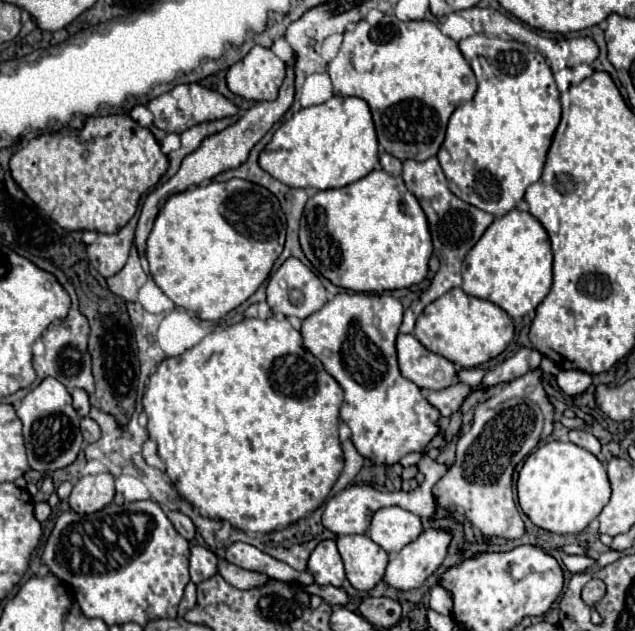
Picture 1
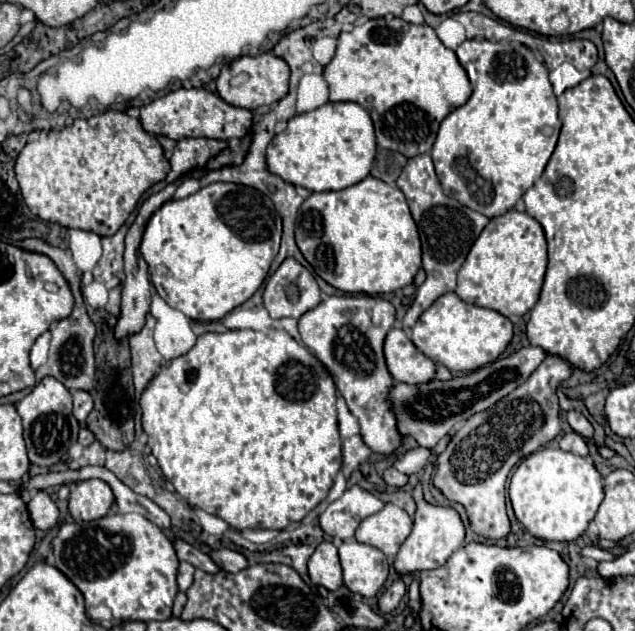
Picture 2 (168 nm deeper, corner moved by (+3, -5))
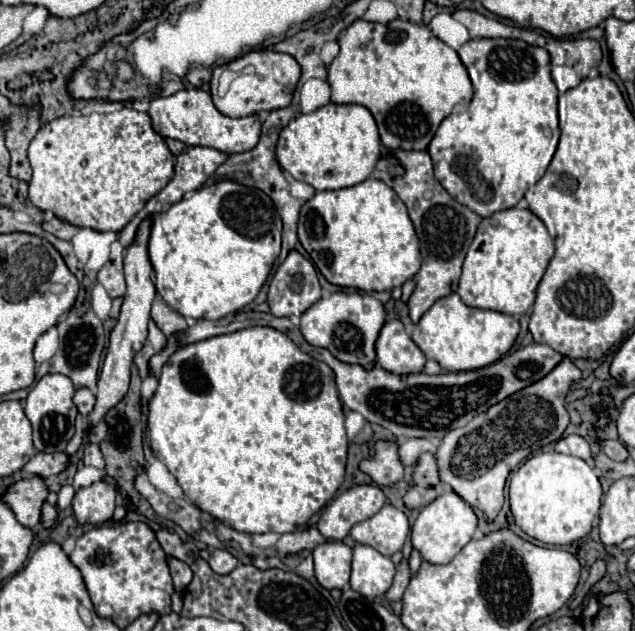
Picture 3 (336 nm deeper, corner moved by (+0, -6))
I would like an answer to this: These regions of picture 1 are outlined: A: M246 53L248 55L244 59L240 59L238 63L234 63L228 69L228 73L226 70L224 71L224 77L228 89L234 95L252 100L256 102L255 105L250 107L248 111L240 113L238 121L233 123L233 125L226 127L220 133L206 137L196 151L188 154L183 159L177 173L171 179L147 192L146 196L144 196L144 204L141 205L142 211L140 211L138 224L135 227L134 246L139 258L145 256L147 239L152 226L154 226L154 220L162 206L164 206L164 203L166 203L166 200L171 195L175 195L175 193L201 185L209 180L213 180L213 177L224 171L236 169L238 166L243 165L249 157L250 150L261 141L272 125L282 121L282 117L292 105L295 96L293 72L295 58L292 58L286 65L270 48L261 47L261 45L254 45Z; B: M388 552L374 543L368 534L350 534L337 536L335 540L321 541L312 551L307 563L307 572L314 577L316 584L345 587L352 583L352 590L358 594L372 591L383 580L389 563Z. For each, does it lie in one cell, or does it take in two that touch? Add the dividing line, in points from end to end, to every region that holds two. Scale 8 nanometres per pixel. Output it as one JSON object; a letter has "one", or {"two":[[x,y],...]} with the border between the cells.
{"A":{"two":[[287,65],[285,77],[279,87],[277,96],[274,99],[256,102]]},"B":{"two":[[335,540],[336,548],[342,560],[346,582]]}}

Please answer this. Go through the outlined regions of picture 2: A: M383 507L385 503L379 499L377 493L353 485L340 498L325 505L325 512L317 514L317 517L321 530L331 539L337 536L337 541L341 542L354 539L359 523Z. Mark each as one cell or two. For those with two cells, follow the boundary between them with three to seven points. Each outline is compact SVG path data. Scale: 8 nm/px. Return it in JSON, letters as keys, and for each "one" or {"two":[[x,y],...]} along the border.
{"A":"one"}

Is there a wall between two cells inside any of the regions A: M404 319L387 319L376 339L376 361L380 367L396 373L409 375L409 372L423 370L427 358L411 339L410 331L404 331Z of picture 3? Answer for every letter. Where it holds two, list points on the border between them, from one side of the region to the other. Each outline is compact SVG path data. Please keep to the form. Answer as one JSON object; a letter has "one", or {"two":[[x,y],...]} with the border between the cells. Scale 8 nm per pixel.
{"A":"one"}

